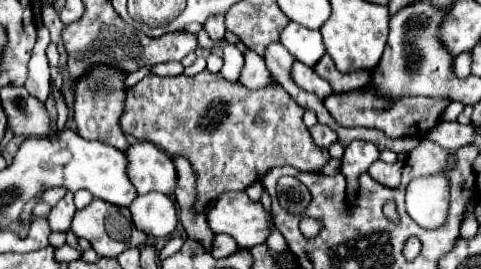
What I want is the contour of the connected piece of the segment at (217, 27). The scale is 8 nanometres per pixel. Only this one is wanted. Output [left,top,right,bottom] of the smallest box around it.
[203,16,225,40]

